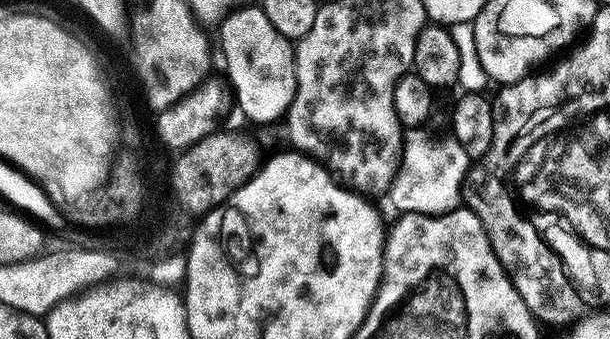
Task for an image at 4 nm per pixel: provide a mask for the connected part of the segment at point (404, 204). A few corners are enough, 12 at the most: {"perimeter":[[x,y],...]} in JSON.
{"perimeter":[[405,134],[397,212],[457,208],[472,159],[456,137]]}

